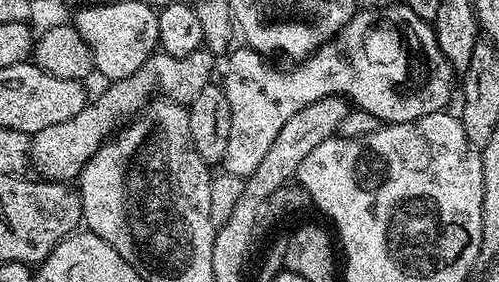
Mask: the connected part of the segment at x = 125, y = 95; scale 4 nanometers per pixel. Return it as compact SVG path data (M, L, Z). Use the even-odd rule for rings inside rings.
M205 48L183 58L168 56L161 52L154 53L132 76L121 78L118 82L110 82L107 90L95 102L94 99L87 101L86 107L76 112L72 120L64 120L64 124L52 124L33 134L28 159L32 170L34 166L33 173L52 182L69 183L77 179L92 155L115 133L121 114L133 115L143 103L153 99L157 94L169 98L171 102L189 104L196 100L200 91L211 85L213 78L210 77L214 74L214 62L215 55Z

